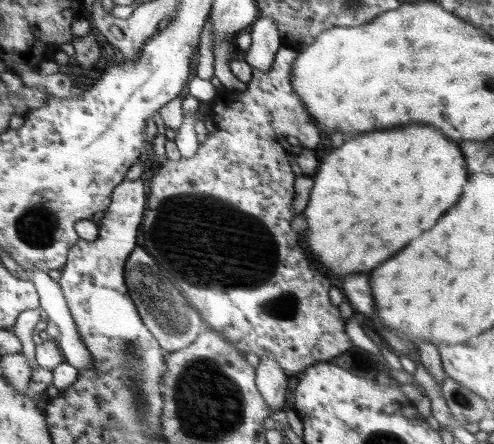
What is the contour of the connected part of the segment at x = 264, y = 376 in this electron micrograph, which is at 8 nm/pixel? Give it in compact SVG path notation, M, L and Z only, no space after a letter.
M266 357L260 361L256 382L260 394L263 394L268 406L271 406L271 414L282 411L286 401L288 376L282 371L276 357Z

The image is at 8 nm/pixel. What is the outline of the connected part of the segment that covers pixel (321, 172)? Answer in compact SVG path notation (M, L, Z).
M414 124L402 130L358 136L330 152L311 175L312 194L303 210L308 224L304 240L308 240L312 256L328 268L328 276L344 278L354 272L368 272L402 250L410 240L430 230L436 220L458 202L466 176L466 162L460 148L448 142L436 128Z

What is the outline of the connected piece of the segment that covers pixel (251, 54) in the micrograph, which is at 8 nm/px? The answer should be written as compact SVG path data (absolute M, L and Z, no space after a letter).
M259 15L252 24L250 34L252 43L244 60L251 68L268 72L282 44L276 19L268 15Z

